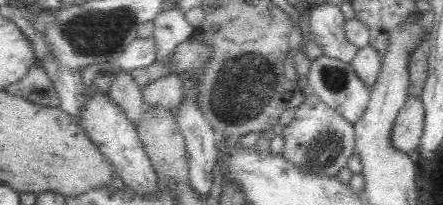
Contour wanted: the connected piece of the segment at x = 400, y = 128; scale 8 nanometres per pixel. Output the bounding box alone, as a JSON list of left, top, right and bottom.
[392,95,424,152]

